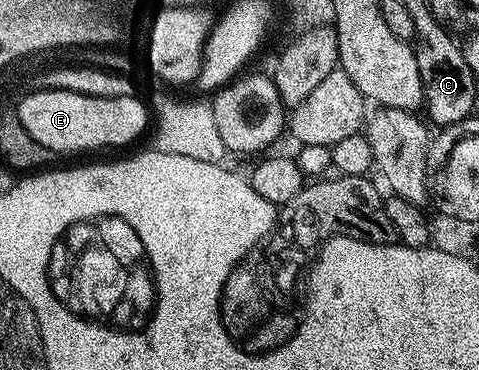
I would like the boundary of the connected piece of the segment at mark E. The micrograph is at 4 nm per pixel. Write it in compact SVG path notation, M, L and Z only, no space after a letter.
M41 90L24 94L18 99L19 123L45 148L49 148L52 155L79 154L82 150L103 150L106 146L127 146L135 142L147 130L147 106L139 96L122 98L95 98L83 95L81 92L65 90Z

